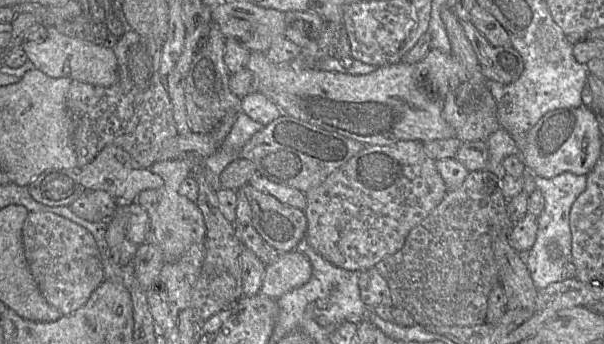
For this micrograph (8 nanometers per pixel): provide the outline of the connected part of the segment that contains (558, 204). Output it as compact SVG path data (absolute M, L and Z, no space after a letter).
M526 166L523 180L523 191L528 196L538 188L545 200L544 209L538 217L536 241L524 255L535 286L538 289L543 289L552 283L573 277L571 261L572 238L569 216L575 200L586 188L587 176L564 172L553 178L543 178Z

